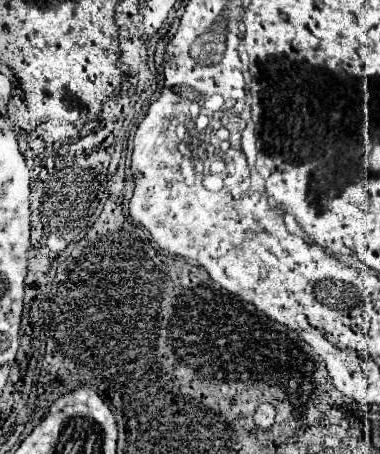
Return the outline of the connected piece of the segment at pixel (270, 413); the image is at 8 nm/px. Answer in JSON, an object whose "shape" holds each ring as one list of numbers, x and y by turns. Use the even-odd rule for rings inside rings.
{"shape":[[262,402,258,408,256,408,256,414,254,414,254,422,260,426,260,428,270,428,274,424,274,416,276,416,276,410,270,402]]}

